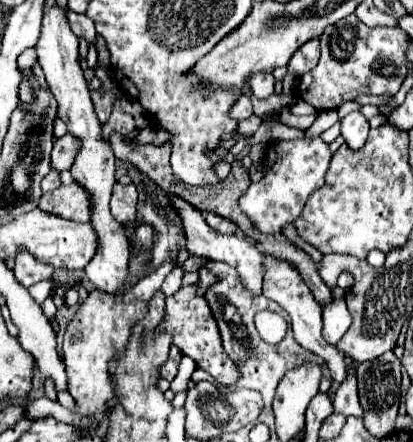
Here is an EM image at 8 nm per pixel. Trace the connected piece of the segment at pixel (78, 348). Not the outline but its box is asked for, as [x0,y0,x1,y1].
[62,263,174,421]

